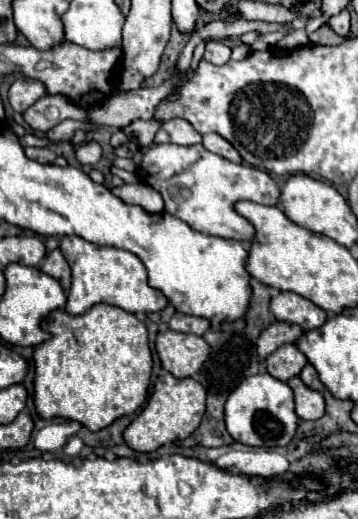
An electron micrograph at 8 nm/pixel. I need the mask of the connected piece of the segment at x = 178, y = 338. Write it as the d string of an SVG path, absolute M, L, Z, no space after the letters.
M161 332L155 342L159 360L167 372L175 378L189 378L199 372L207 356L211 356L209 344L201 336L181 332Z

